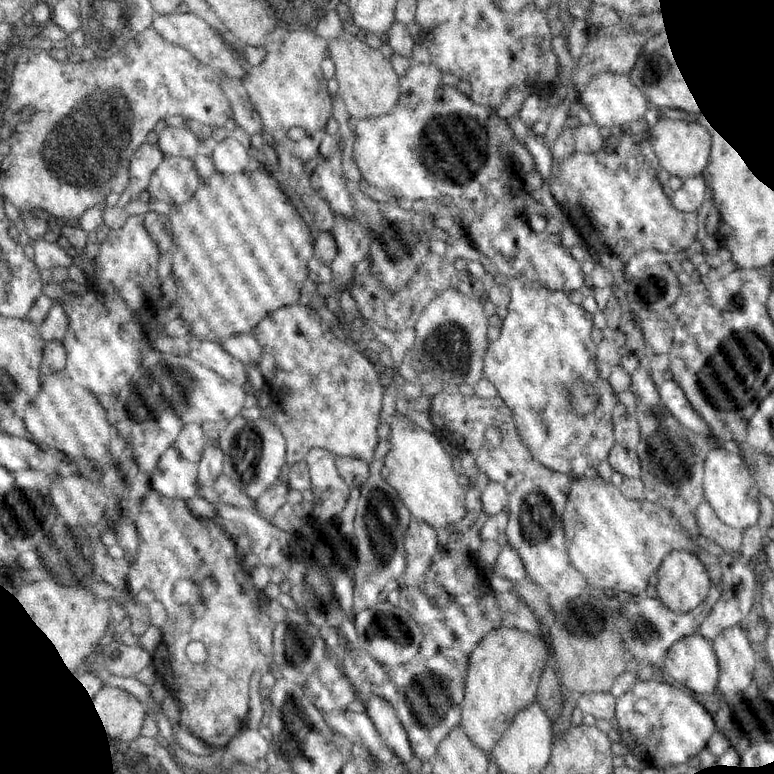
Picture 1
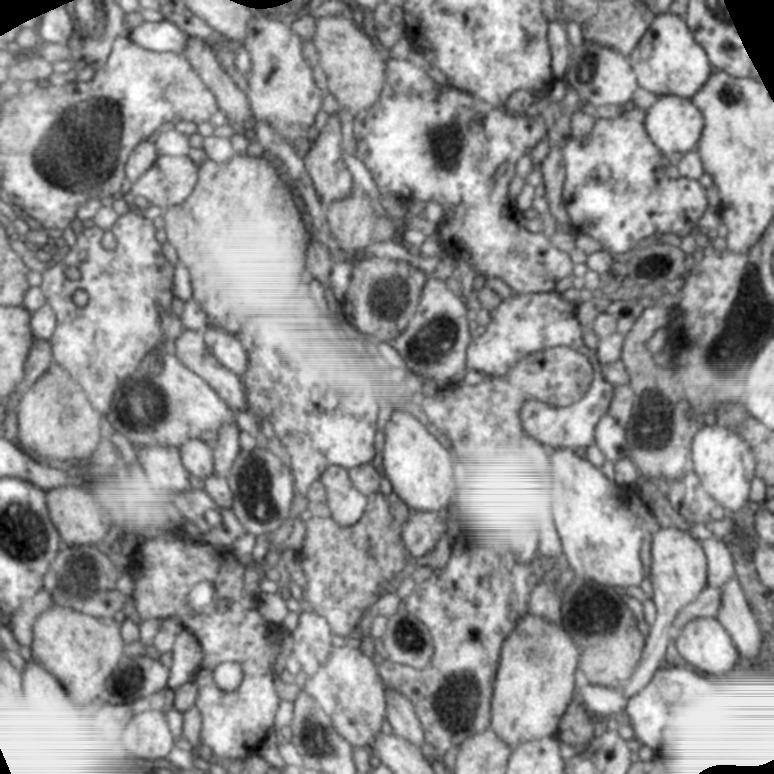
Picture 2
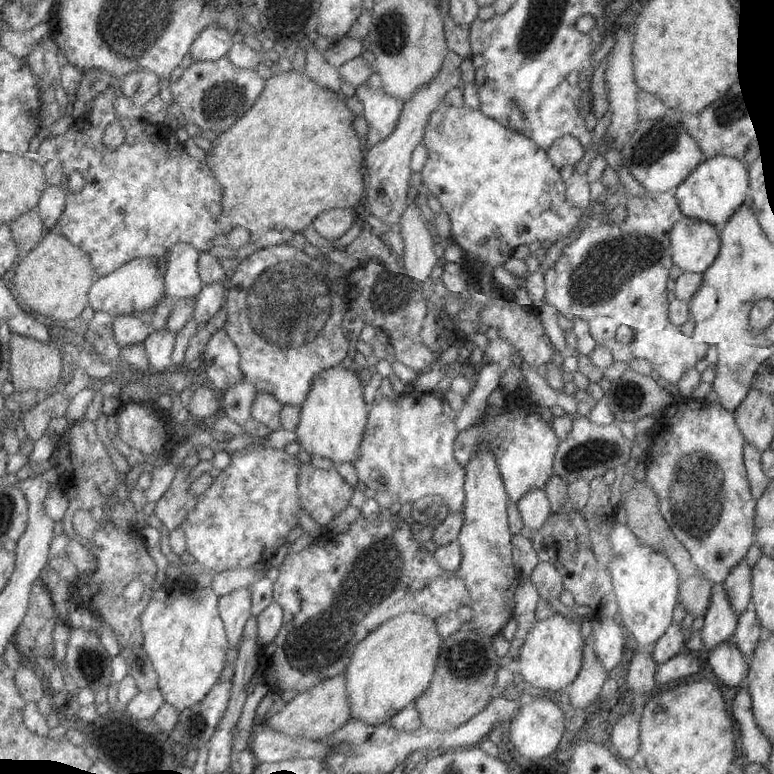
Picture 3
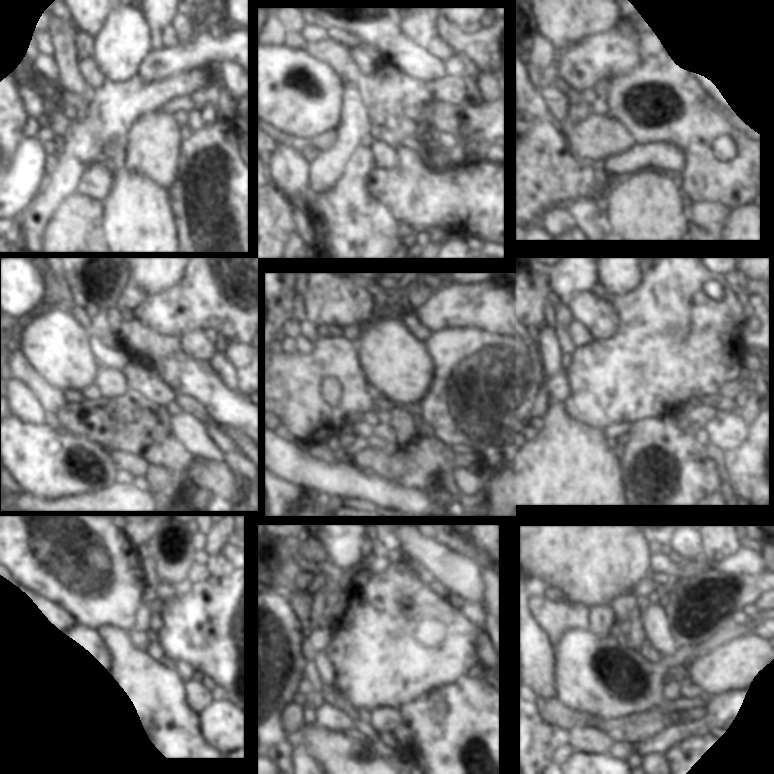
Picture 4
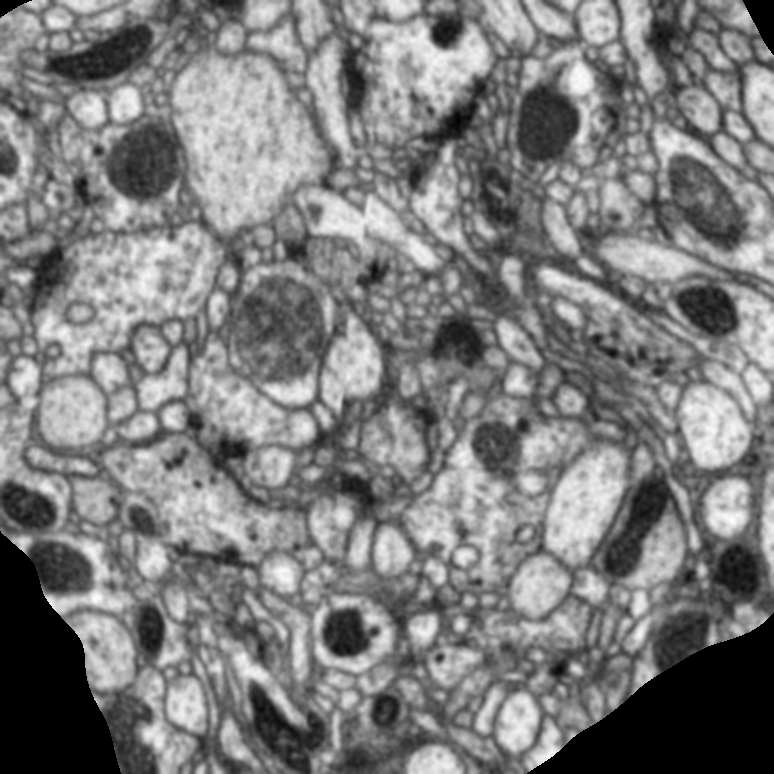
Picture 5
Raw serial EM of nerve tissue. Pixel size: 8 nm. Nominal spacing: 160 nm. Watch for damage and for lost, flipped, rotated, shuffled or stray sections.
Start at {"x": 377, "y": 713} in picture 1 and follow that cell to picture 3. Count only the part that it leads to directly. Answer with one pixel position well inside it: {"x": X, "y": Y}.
{"x": 235, "y": 607}

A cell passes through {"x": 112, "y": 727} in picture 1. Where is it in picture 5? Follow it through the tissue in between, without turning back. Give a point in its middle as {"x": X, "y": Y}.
{"x": 187, "y": 703}

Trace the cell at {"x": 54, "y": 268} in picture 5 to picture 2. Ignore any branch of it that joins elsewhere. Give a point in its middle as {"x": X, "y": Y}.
{"x": 126, "y": 286}

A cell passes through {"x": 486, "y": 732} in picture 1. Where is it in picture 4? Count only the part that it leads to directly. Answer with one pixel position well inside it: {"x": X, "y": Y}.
{"x": 139, "y": 228}

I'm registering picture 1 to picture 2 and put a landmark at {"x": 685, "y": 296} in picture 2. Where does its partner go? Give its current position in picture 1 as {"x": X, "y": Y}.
{"x": 680, "y": 326}

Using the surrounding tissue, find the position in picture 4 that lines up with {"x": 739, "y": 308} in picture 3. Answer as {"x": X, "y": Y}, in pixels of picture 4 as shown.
{"x": 147, "y": 713}

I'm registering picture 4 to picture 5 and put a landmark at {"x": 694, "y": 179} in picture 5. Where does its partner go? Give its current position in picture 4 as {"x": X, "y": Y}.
{"x": 98, "y": 589}

